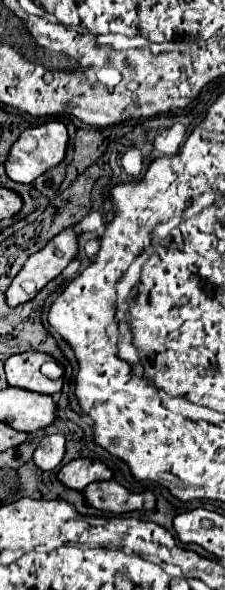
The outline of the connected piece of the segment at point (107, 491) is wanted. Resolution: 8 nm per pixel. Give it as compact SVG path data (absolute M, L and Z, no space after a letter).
M96 481L90 483L82 491L86 503L98 511L106 513L130 513L130 511L144 511L144 509L154 509L154 495L152 491L142 491L142 493L132 493L126 487L118 485L116 481Z

